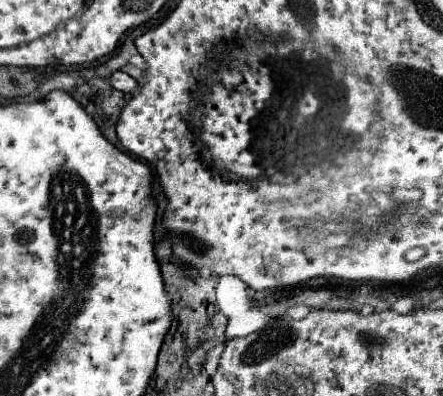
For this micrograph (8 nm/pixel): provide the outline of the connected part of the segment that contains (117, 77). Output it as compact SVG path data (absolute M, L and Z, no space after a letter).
M115 71L115 73L111 73L109 81L111 81L111 85L113 85L115 89L125 91L125 93L133 93L133 91L137 89L137 81L135 81L133 77L129 77L127 73L123 73L123 71Z

